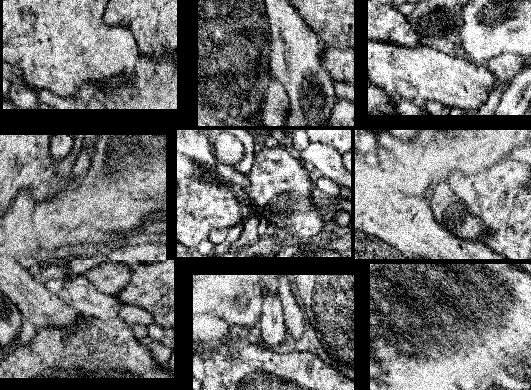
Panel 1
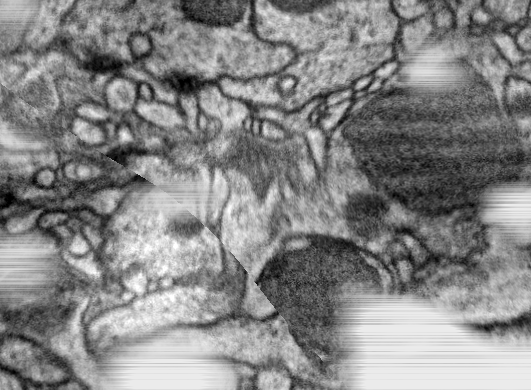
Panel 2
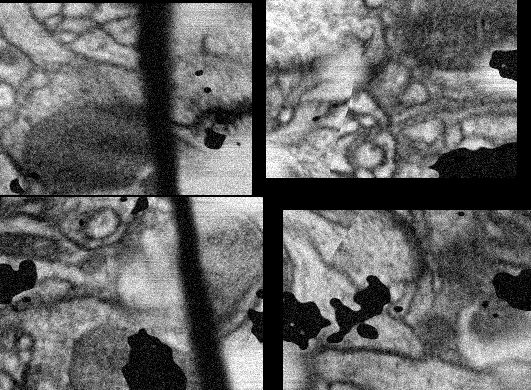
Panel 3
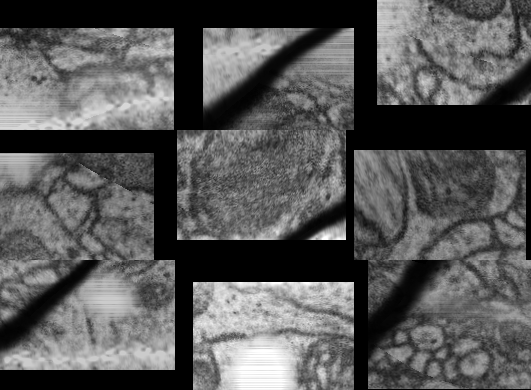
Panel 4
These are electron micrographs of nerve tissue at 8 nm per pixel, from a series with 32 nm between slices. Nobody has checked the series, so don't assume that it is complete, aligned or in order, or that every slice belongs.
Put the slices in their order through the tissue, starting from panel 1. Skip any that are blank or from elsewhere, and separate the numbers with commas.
1, 3, 2, 4

